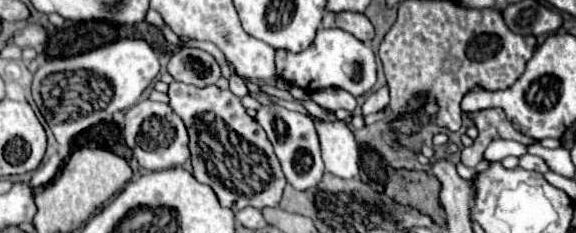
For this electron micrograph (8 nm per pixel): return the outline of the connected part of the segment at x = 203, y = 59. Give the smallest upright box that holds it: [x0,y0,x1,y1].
[168,47,222,85]

